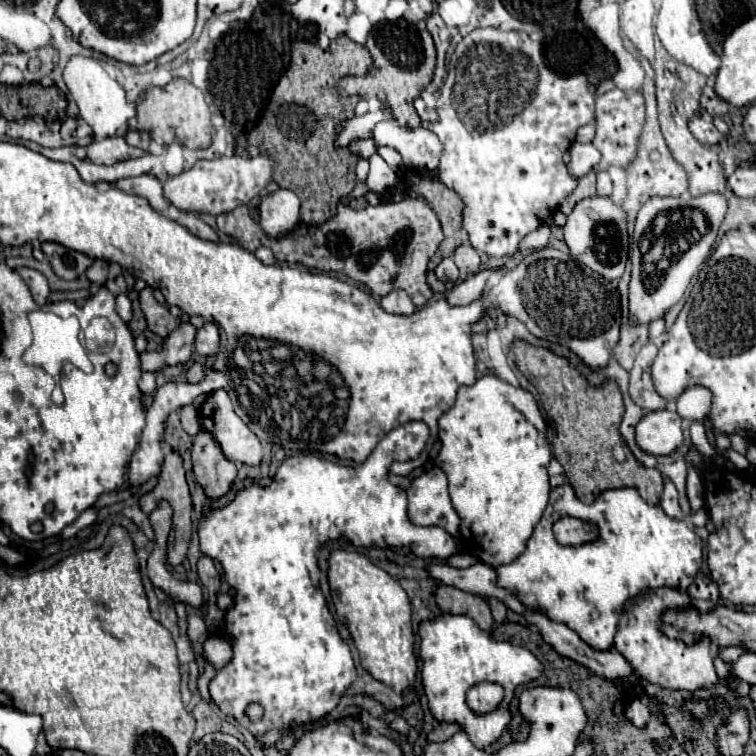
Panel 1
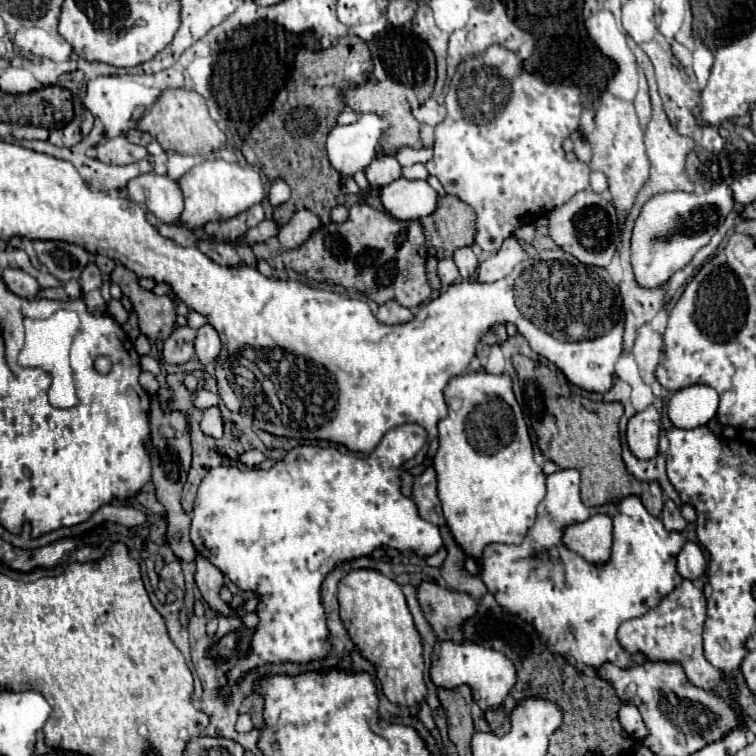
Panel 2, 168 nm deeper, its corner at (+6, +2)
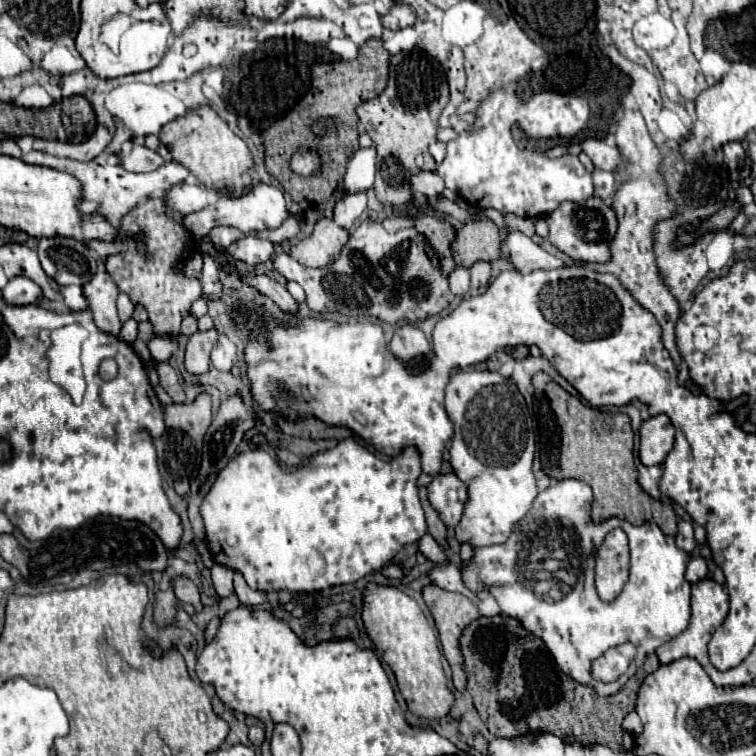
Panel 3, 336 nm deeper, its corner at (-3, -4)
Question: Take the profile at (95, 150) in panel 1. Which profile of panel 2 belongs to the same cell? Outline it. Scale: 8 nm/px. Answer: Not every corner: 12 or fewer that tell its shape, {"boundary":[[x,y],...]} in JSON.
{"boundary":[[122,135],[96,145],[96,157],[110,165],[128,165],[148,155]]}

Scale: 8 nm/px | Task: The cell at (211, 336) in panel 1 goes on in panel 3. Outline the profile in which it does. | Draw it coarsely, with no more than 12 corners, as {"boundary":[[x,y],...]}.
{"boundary":[[225,335],[211,351],[219,371],[231,371],[237,347]]}

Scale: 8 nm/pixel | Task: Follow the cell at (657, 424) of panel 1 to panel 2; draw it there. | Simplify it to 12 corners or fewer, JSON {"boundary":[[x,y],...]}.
{"boundary":[[654,405],[628,421],[628,445],[638,459],[658,455],[662,415]]}

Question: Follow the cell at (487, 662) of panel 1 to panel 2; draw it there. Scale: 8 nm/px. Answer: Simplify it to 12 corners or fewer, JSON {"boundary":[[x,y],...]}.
{"boundary":[[436,641],[430,679],[494,711],[518,681],[500,651]]}

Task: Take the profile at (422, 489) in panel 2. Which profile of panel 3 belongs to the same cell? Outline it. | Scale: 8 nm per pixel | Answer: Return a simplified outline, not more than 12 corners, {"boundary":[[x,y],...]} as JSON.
{"boundary":[[455,473],[435,475],[429,501],[447,527],[467,503],[467,485]]}

